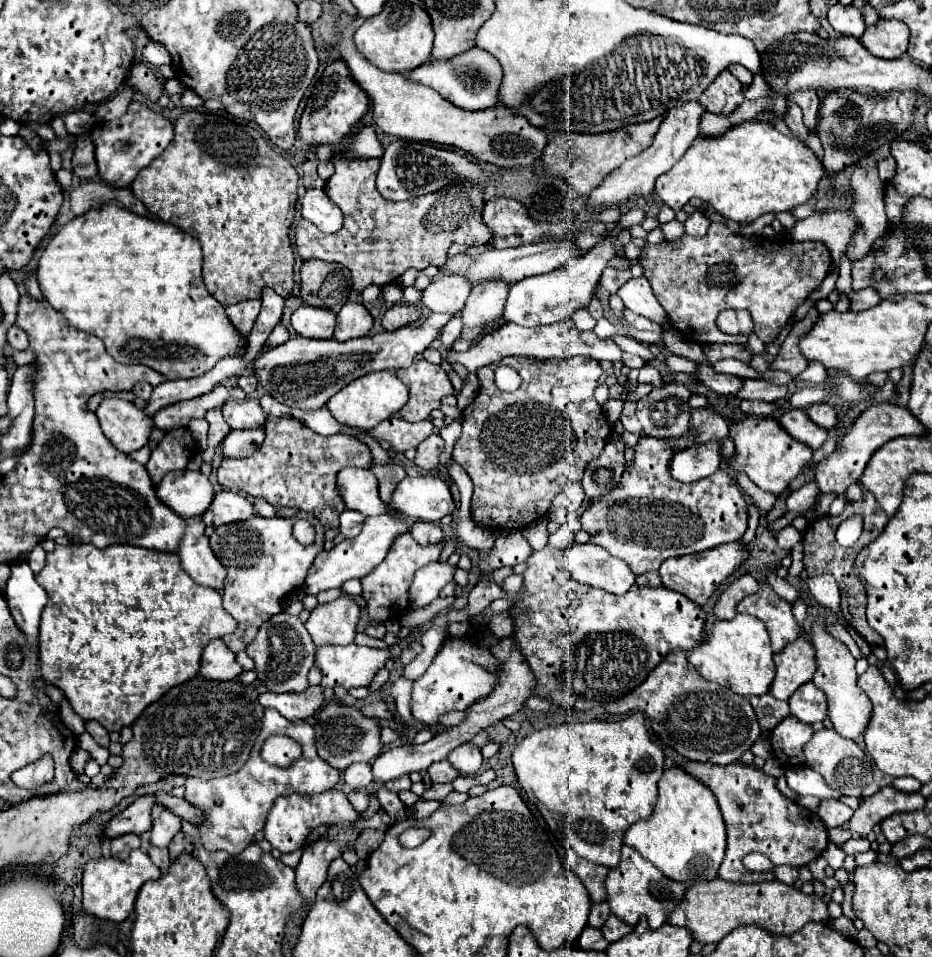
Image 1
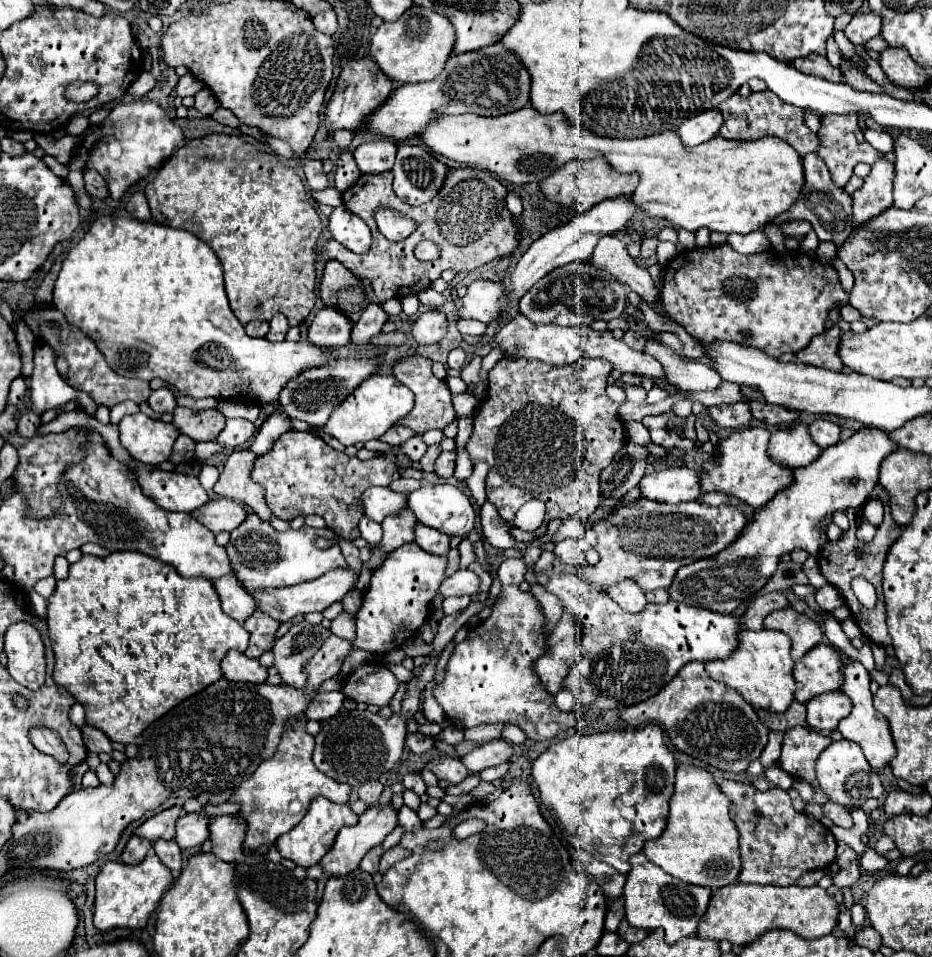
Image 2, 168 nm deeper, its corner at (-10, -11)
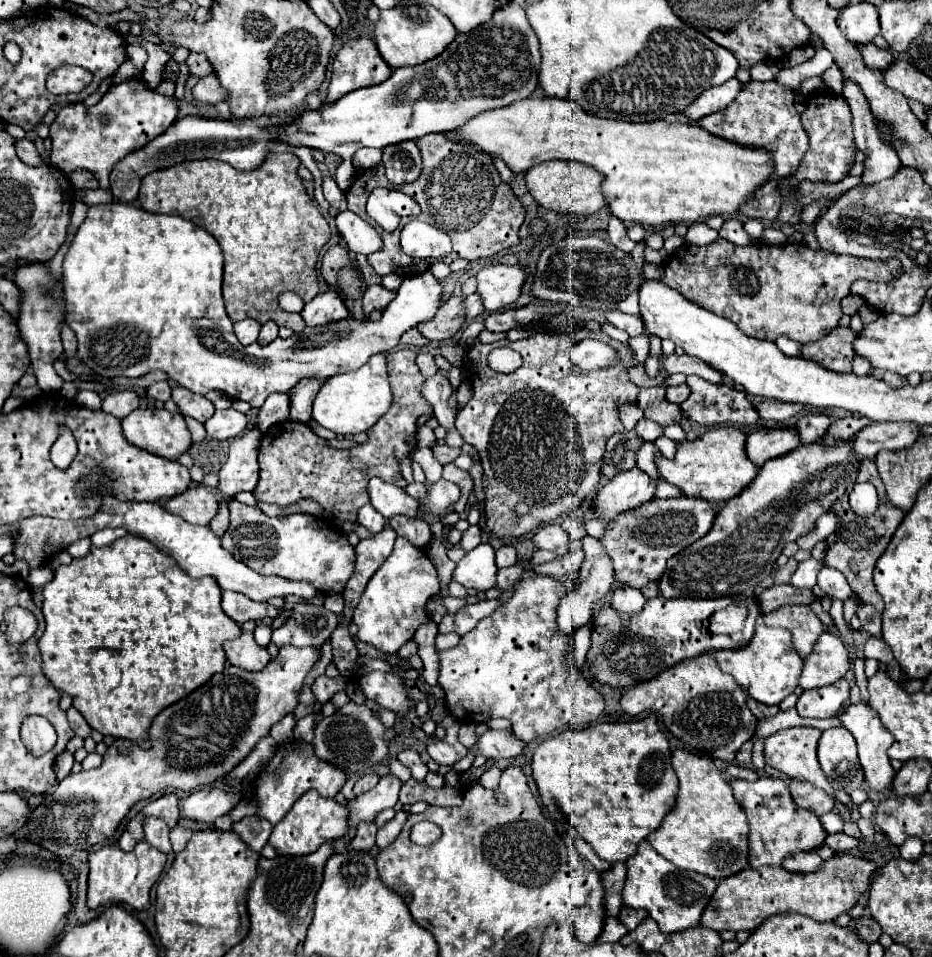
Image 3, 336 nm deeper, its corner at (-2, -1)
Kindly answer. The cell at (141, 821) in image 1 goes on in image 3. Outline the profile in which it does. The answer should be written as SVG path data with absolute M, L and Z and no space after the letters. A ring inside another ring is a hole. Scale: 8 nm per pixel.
M174 793L170 795L162 795L160 799L148 803L142 811L142 817L160 817L168 823L170 829L174 829L178 825L178 817L180 817L180 809L178 809L178 797Z

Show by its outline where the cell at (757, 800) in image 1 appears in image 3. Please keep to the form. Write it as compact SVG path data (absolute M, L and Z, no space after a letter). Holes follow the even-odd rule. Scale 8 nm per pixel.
M760 777L758 781L740 781L732 779L730 781L734 789L736 801L742 805L750 833L748 833L748 867L758 869L762 865L782 865L782 861L790 855L802 853L802 851L814 851L824 845L826 831L822 829L822 823L812 811L800 809L792 797L788 787L782 783L782 779L772 779L772 777Z

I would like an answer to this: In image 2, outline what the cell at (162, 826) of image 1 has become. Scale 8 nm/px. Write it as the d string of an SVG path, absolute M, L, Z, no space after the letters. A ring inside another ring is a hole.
M202 811L186 813L184 817L180 817L176 823L176 843L180 845L180 849L202 845L210 837L208 825L210 817Z

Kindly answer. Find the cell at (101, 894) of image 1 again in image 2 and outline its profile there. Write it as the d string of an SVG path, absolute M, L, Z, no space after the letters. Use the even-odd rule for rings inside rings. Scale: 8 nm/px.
M148 855L138 865L126 865L120 861L106 861L96 877L96 903L94 903L94 925L102 931L114 927L142 929L148 917L158 907L166 887L172 883L172 873L156 855Z

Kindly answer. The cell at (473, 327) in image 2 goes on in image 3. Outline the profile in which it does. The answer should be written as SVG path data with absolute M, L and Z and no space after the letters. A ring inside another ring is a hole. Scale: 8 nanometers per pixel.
M476 293L464 297L464 311L466 311L466 321L468 321L468 323L470 323L472 319L476 319L478 315L484 313L484 307L482 307L482 303L480 303L480 297L476 297Z

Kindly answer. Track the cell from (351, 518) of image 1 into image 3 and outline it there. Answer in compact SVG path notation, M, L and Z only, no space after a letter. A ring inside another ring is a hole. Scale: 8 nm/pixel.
M364 505L358 511L358 523L364 525L370 533L378 533L386 525L386 519L372 505Z

